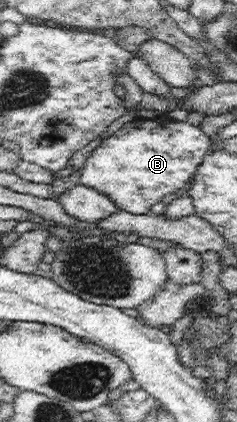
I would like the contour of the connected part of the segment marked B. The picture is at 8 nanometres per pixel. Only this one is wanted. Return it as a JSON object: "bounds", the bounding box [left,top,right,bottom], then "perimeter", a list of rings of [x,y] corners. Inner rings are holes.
{"bounds":[80,114,211,215],"perimeter":[[[165,114],[155,119],[137,118],[103,140],[89,155],[81,168],[80,183],[109,196],[119,210],[135,215],[149,214],[151,207],[169,193],[183,189],[196,172],[204,155],[210,151],[211,137],[199,126],[174,121]]]}

